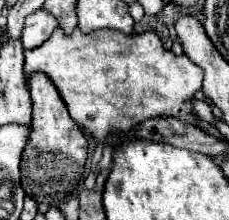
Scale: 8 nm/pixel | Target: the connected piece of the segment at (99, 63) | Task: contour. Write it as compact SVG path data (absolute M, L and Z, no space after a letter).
M56 28L54 34L42 46L34 50L26 50L24 54L26 54L26 64L24 64L26 76L30 76L32 72L46 72L48 78L58 88L62 100L66 102L72 120L80 128L86 128L90 134L98 138L98 148L92 156L91 173L84 181L87 189L93 189L96 184L99 174L97 165L104 149L102 142L108 134L128 132L136 128L140 122L158 116L178 118L184 124L198 124L198 114L192 108L192 98L202 88L204 72L186 54L174 54L172 50L166 50L160 36L152 30L144 34L122 34L118 30L96 30L90 34L82 34L78 28L74 28L74 32L66 36L60 28Z

